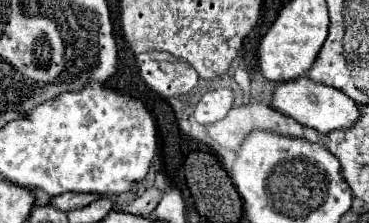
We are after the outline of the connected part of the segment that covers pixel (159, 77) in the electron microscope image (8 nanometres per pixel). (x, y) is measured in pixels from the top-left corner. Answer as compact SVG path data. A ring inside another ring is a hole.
M146 51L136 55L136 63L144 83L166 99L186 95L198 83L196 69L170 53Z

